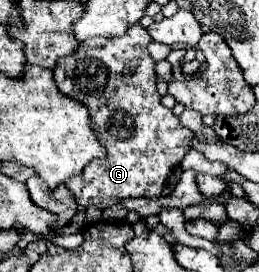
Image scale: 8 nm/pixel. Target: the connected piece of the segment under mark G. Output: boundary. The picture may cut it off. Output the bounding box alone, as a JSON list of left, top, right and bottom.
[53,24,191,208]

